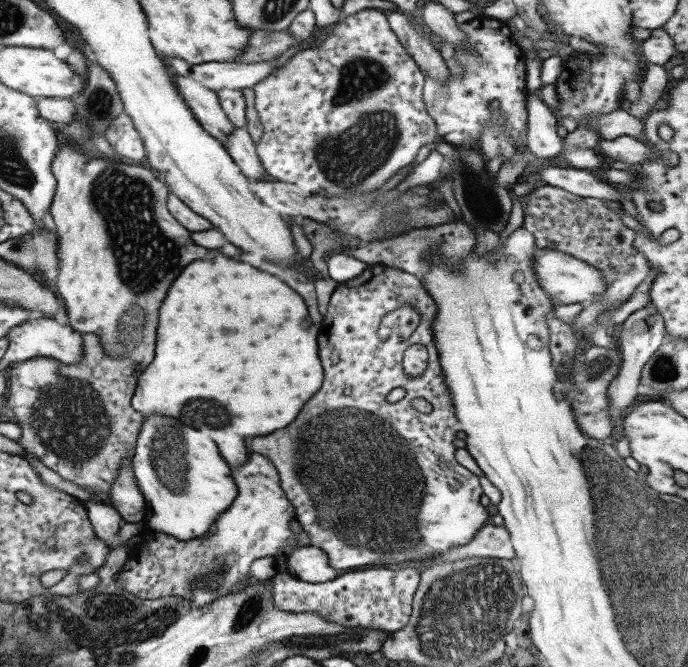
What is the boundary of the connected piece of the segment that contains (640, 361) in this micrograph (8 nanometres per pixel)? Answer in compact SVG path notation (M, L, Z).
M649 302L644 308L630 314L621 323L621 337L619 338L618 349L621 351L622 362L616 378L609 384L607 397L609 398L609 411L612 419L617 419L620 414L632 406L632 402L641 393L640 379L642 367L649 361L649 358L660 348L664 341L663 316L657 312L656 307Z

